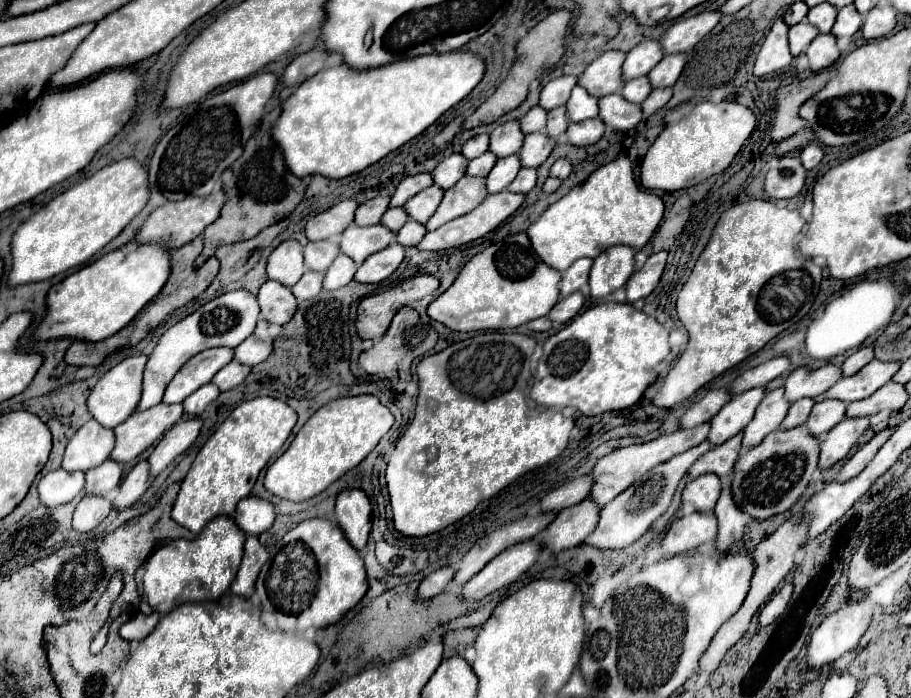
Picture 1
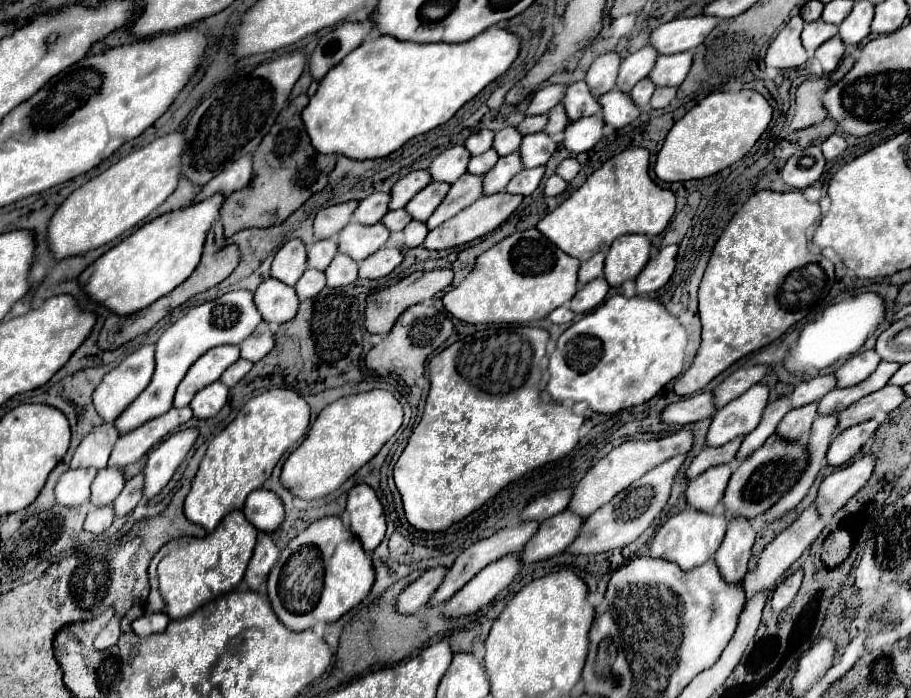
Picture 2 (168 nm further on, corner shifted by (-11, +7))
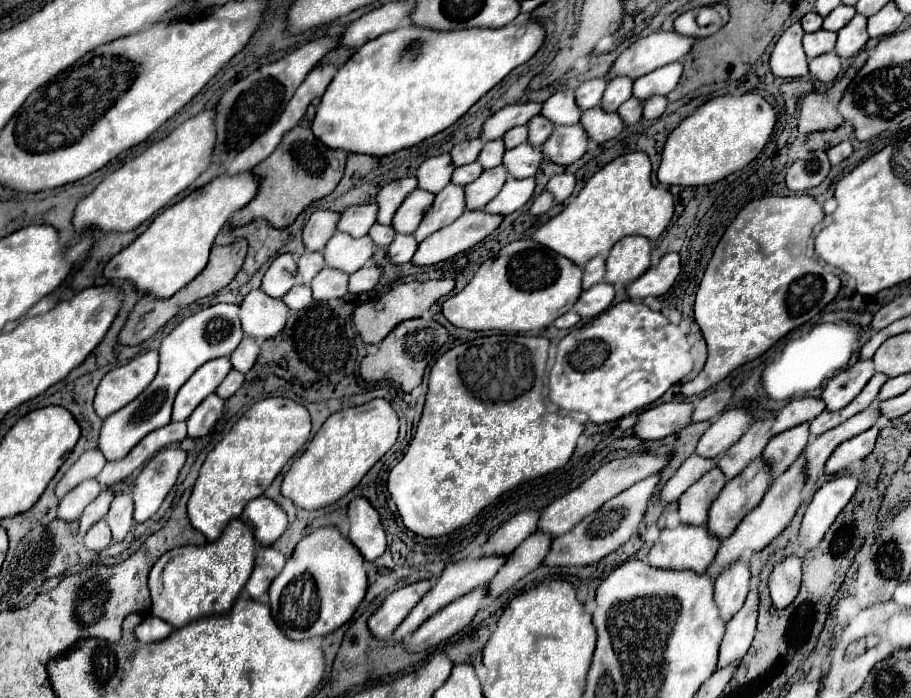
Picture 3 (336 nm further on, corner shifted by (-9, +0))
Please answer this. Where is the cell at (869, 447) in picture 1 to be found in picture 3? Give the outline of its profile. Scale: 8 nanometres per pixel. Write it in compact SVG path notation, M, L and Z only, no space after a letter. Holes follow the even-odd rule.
M841 475L819 487L801 523L801 535L807 537L807 549L815 547L823 539L825 531L855 495L857 485L859 479L855 475Z

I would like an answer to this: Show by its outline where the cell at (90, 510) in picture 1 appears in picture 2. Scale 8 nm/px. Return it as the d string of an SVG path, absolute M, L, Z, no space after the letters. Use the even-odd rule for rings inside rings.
M101 506L101 508L93 508L87 518L85 518L85 532L91 532L95 536L103 534L115 520L115 512L111 506Z

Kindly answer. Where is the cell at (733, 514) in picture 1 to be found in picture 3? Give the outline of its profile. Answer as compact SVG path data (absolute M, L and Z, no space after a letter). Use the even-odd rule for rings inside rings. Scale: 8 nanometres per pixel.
M737 561L737 565L731 565L725 573L721 573L721 577L715 579L715 603L725 621L729 621L743 607L749 579L751 573L747 561Z

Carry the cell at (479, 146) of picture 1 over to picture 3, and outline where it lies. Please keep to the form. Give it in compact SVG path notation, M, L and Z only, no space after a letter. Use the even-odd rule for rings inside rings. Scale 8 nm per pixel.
M471 139L471 141L463 141L463 143L455 145L453 151L451 151L453 163L455 163L457 167L467 165L467 163L473 163L473 161L479 157L483 145L485 145L485 141L481 141L481 139Z

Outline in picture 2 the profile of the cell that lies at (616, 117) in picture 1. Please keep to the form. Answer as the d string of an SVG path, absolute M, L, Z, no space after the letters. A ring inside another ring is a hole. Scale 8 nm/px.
M611 90L599 98L603 110L603 122L613 128L625 128L633 120L639 118L639 108L631 102L629 94L621 94L621 90Z

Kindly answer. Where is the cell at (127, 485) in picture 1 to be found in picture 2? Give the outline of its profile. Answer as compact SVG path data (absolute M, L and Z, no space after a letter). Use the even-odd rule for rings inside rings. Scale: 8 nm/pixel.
M137 474L135 478L131 478L125 488L121 490L121 494L115 498L113 502L113 510L115 510L115 516L117 518L123 518L127 514L133 512L133 508L141 502L141 496L143 494L143 476Z

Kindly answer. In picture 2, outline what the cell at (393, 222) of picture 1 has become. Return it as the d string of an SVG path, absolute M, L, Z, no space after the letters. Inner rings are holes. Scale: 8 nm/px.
M391 210L381 218L381 224L387 226L389 232L399 232L407 226L407 222L411 222L409 214L405 210Z

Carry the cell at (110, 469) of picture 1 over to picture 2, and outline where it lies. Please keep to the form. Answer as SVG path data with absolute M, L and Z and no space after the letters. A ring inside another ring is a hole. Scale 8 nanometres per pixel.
M103 468L97 472L97 478L91 486L91 504L107 506L111 504L125 486L123 470L119 468Z

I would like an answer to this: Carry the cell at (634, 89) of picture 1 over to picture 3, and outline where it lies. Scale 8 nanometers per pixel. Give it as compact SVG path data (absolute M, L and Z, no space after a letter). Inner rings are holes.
M631 97L629 101L625 101L625 103L617 109L617 113L619 113L621 119L625 121L625 125L635 125L635 123L641 119L641 115L643 115L643 101L637 99L637 97Z

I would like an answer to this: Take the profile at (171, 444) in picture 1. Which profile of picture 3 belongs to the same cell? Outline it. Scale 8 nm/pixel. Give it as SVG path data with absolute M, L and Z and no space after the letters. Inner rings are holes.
M163 449L159 451L139 473L133 489L137 523L147 521L163 503L167 493L177 481L177 475L185 463L183 449Z

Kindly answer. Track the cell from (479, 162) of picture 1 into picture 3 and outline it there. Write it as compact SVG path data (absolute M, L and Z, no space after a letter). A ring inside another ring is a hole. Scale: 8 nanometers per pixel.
M475 161L475 163L469 163L469 165L463 165L463 167L457 167L455 173L453 173L453 183L457 185L469 185L471 181L475 181L479 175L483 173L481 169L481 163Z

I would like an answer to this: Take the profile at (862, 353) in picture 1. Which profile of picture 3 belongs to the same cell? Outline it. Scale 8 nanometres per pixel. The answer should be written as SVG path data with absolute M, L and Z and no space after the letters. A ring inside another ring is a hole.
M871 359L857 361L855 365L843 369L839 375L835 375L827 383L827 389L821 395L827 409L837 411L837 409L843 409L845 405L849 405L863 391L863 387L869 383L869 379L873 375L875 375L875 369L873 369Z

